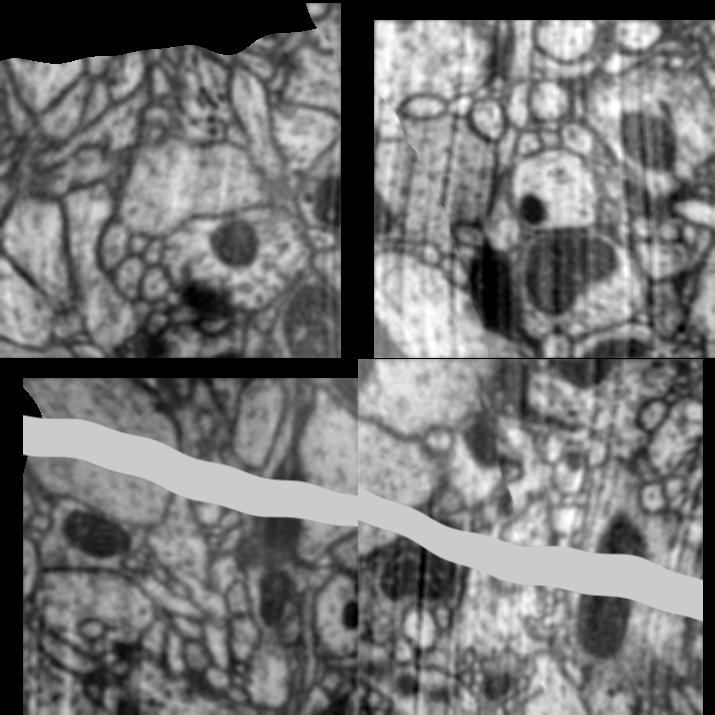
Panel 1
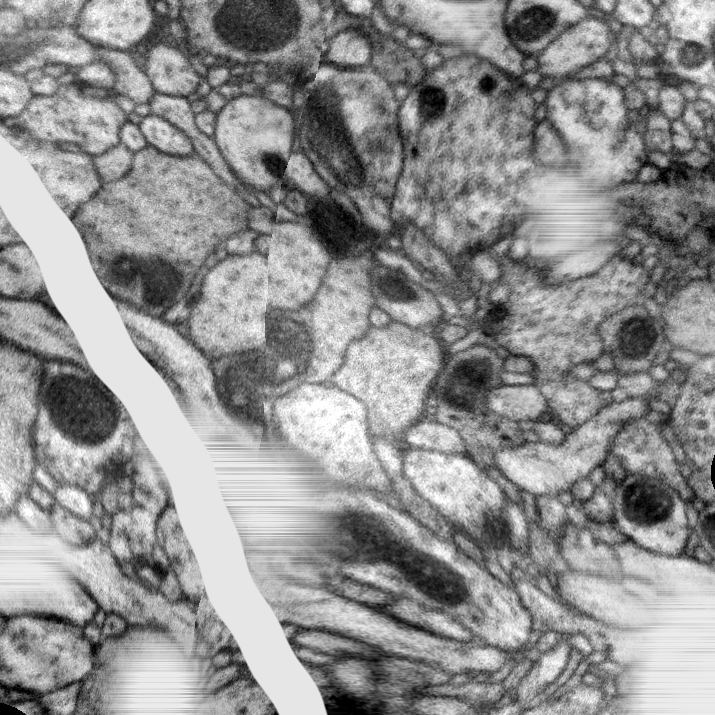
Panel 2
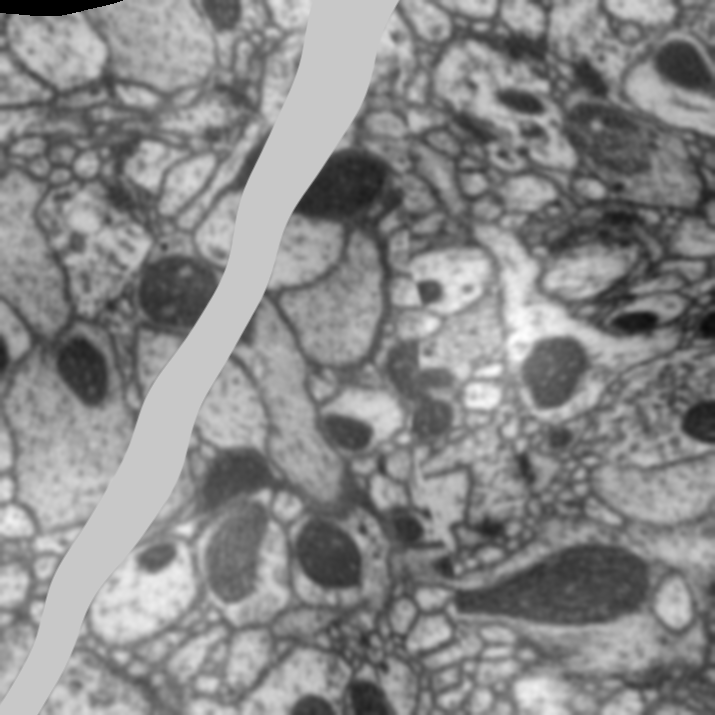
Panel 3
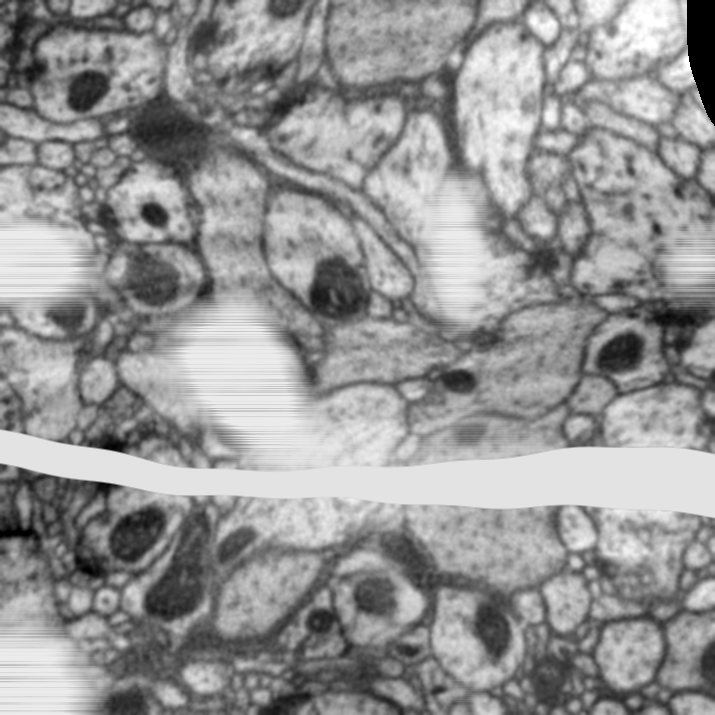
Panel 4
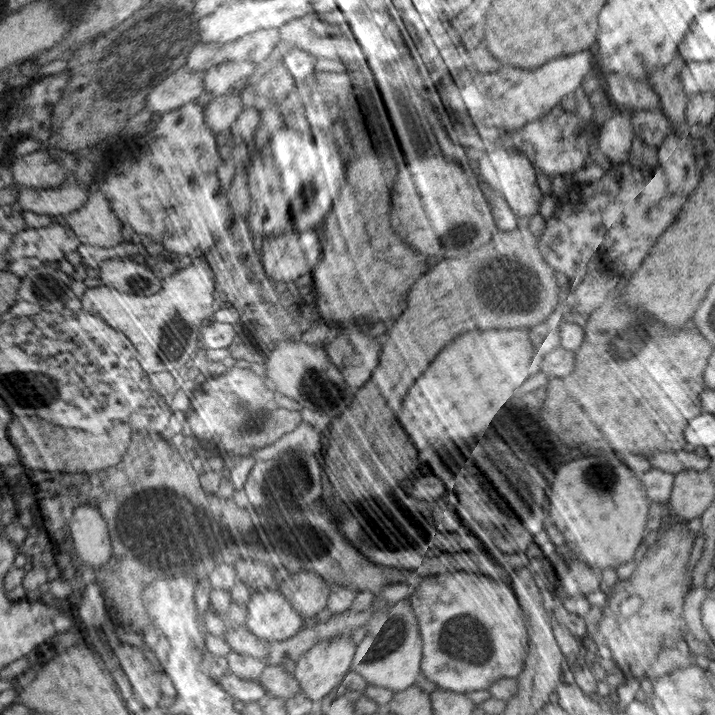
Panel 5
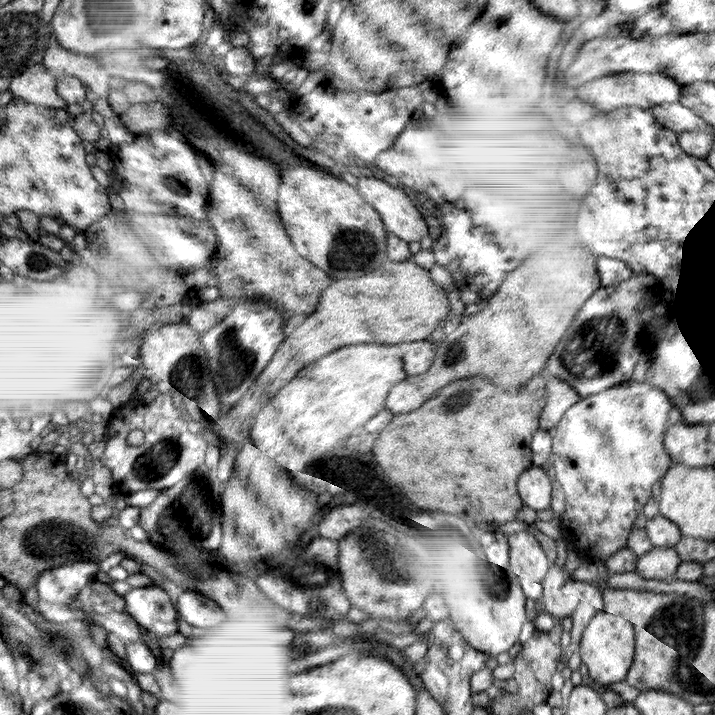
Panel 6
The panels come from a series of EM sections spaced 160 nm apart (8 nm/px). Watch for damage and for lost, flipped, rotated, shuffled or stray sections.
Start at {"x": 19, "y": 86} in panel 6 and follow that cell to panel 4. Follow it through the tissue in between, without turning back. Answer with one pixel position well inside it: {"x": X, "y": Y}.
{"x": 15, "y": 151}

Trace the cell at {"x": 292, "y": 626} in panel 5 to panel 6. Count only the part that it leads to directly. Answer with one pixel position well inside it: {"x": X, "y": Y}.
{"x": 154, "y": 610}

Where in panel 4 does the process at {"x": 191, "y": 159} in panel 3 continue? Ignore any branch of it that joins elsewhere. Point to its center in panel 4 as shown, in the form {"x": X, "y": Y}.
{"x": 388, "y": 277}

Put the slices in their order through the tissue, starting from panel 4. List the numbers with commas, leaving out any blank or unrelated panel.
4, 6, 5, 3, 1, 2

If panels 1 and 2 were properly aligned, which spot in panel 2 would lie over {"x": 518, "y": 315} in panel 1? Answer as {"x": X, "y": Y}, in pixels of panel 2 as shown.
{"x": 352, "y": 209}

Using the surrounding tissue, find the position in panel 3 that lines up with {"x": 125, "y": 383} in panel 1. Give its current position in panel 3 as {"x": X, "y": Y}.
{"x": 131, "y": 70}

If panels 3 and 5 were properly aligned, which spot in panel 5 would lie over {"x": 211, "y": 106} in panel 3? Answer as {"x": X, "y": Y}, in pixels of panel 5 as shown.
{"x": 479, "y": 88}

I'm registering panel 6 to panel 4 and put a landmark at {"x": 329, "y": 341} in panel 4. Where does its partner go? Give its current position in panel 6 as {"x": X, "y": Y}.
{"x": 343, "y": 298}

